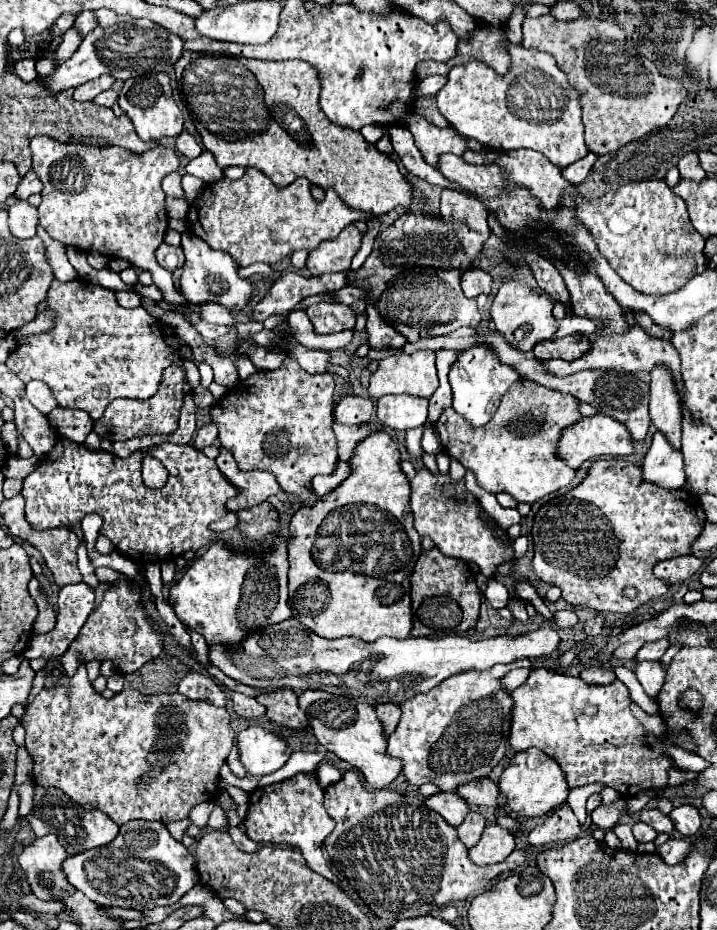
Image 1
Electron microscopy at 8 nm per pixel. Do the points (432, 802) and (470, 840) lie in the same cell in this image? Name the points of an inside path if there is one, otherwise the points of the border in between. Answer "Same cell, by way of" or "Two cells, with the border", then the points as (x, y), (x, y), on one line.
Two cells, with the border (456, 828), (461, 823), (463, 823), (465, 817), (467, 817), (467, 815), (472, 811)

